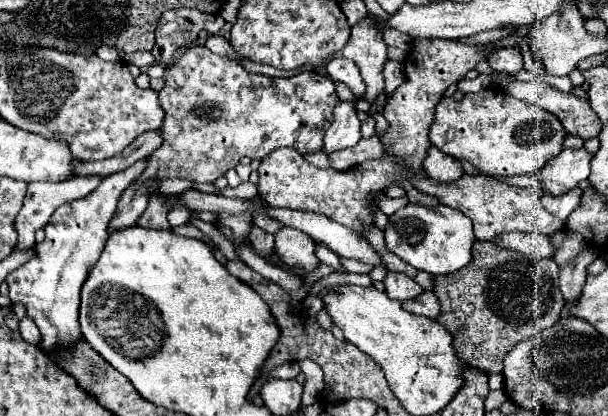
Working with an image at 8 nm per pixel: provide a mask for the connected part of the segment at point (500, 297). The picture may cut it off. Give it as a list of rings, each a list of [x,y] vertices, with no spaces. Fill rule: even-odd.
[[[474,242],[472,262],[466,268],[450,276],[434,278],[434,294],[442,304],[442,312],[436,320],[452,334],[454,348],[462,360],[484,370],[486,374],[502,372],[502,360],[510,348],[514,348],[514,344],[536,336],[560,318],[564,298],[558,288],[558,272],[560,268],[552,258],[536,260],[526,254],[504,250],[494,242]]]

